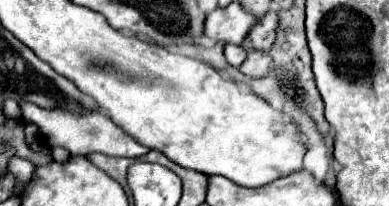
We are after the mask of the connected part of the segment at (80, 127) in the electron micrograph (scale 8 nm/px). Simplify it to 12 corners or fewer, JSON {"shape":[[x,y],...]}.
{"shape":[[20,102],[22,120],[72,156],[148,152],[102,110],[68,114]]}

